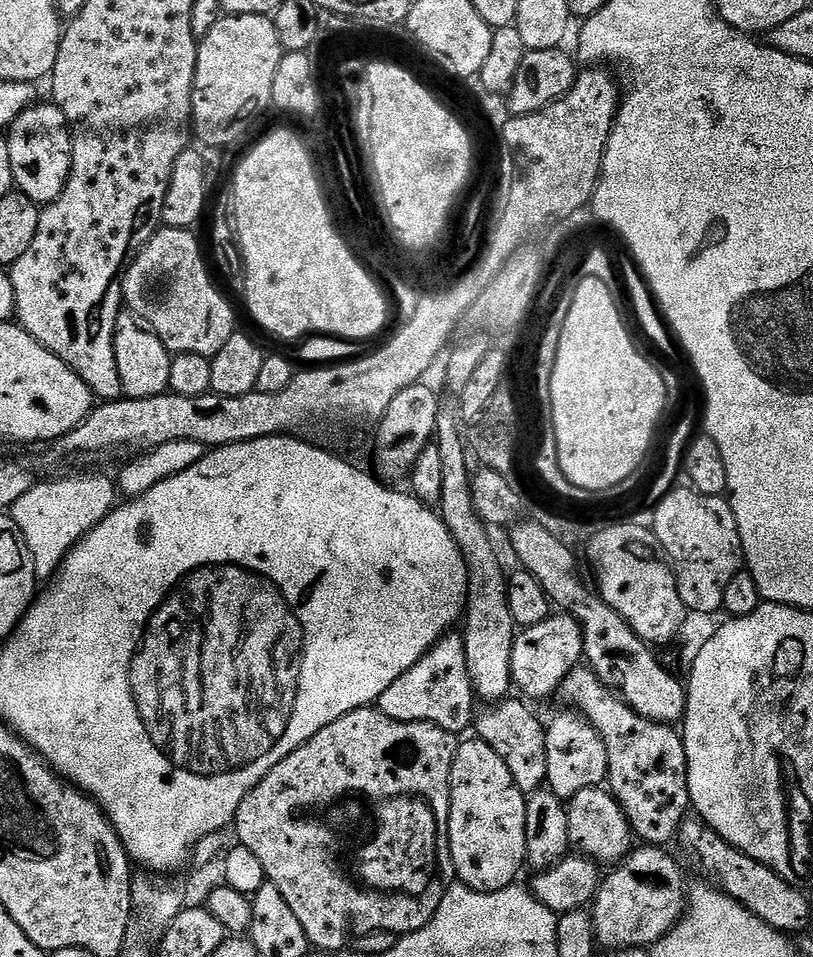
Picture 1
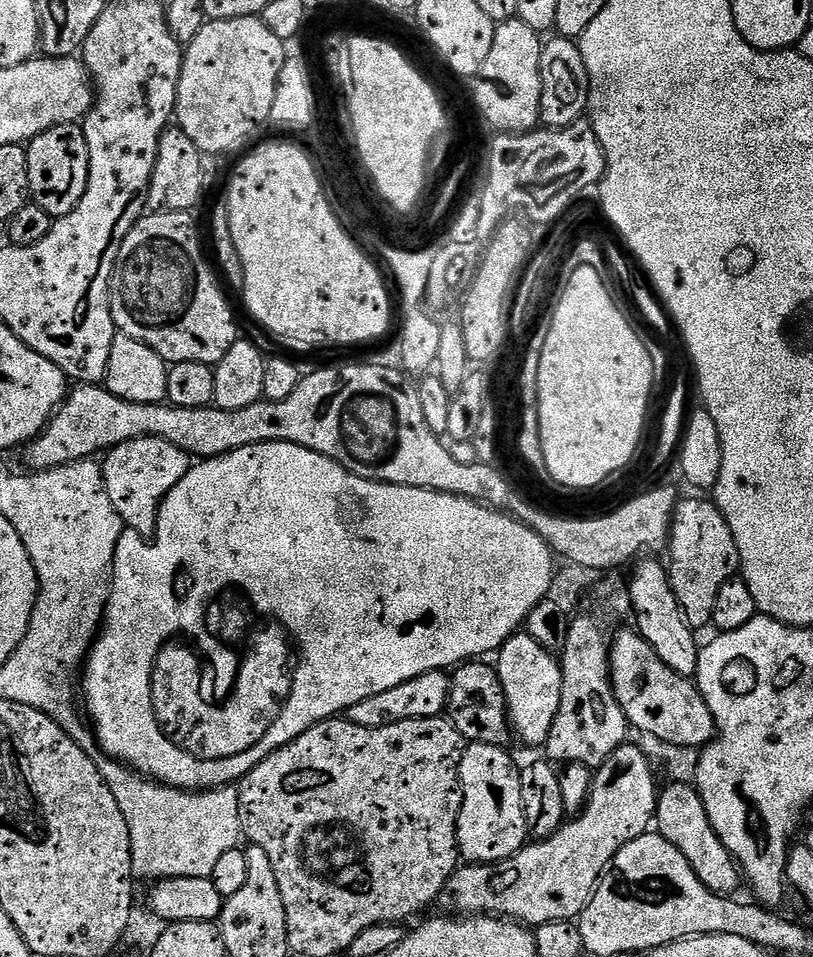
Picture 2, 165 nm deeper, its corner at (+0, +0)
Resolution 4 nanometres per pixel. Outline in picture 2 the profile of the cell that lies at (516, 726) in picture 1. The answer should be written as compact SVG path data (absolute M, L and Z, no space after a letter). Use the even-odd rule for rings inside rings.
M482 660L469 661L453 673L446 712L452 725L464 735L465 741L503 748L511 745L511 740L514 740L508 718L508 703L495 667L486 664L488 663Z

